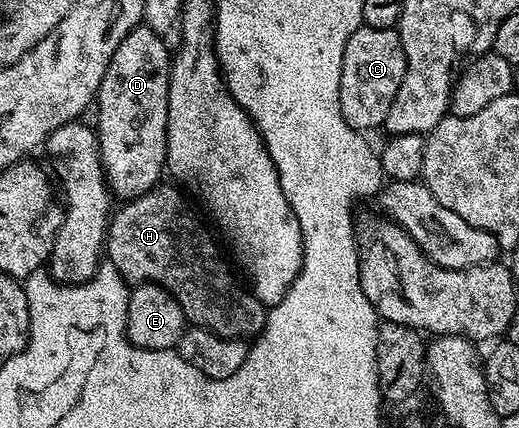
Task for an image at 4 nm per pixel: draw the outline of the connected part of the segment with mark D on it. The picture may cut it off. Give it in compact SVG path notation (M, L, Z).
M139 25L115 48L107 72L97 89L95 133L101 149L101 166L105 169L105 185L112 197L132 200L143 196L162 181L161 173L167 170L167 104L169 103L169 68L171 50L165 47L166 39L147 25Z

